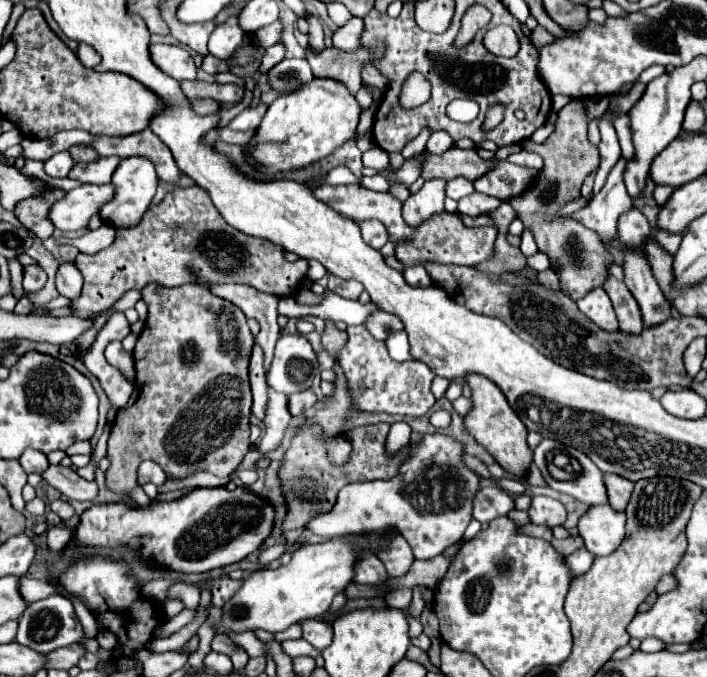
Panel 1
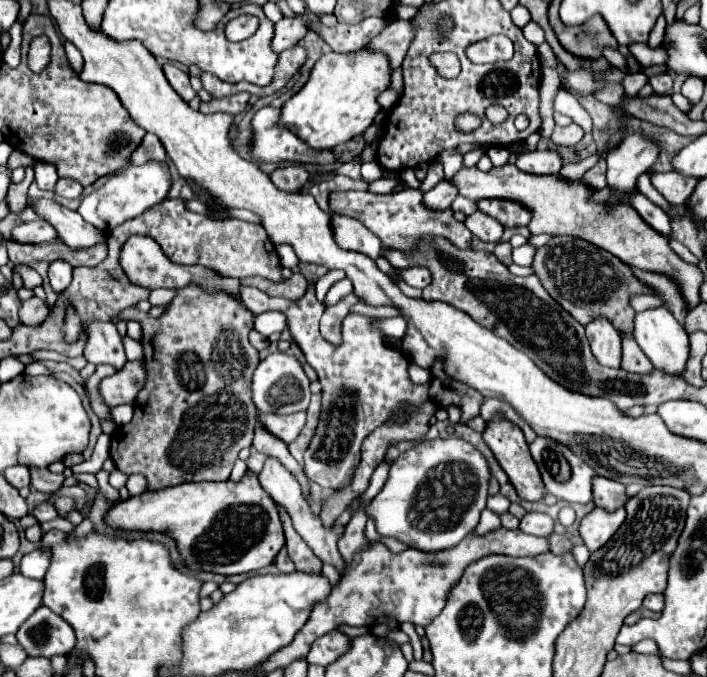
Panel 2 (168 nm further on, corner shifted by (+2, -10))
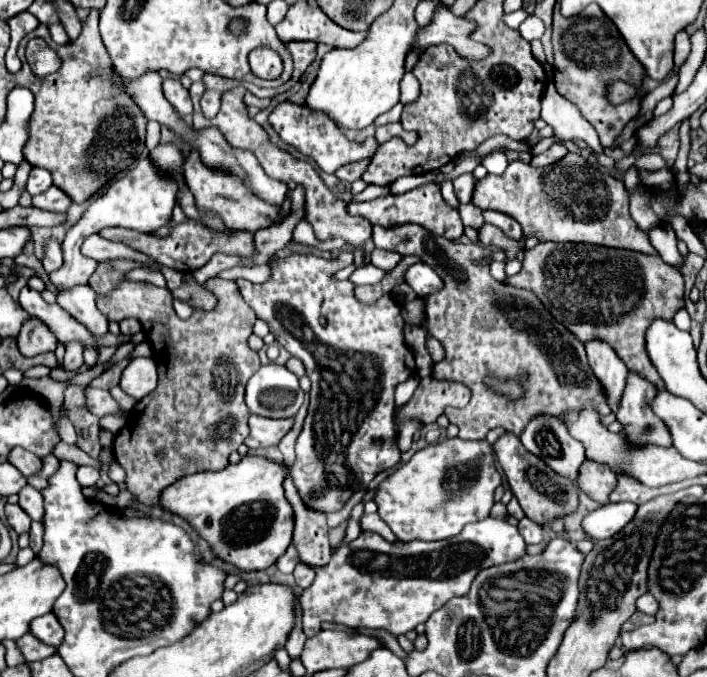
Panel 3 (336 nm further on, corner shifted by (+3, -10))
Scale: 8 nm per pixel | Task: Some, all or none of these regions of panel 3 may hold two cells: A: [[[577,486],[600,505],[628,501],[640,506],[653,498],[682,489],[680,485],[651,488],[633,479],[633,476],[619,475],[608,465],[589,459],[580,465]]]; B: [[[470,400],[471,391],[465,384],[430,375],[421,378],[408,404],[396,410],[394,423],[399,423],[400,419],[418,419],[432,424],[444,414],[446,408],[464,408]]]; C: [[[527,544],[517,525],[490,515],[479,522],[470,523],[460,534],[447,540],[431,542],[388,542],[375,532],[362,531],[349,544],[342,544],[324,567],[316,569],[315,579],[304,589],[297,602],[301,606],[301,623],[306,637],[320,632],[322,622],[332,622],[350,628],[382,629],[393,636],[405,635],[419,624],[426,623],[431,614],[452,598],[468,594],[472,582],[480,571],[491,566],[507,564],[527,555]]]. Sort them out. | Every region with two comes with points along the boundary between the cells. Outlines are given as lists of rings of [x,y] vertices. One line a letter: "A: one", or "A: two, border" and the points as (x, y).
A: two, border (618, 474), (616, 476), (616, 483), (608, 495), (610, 502)
B: one
C: one

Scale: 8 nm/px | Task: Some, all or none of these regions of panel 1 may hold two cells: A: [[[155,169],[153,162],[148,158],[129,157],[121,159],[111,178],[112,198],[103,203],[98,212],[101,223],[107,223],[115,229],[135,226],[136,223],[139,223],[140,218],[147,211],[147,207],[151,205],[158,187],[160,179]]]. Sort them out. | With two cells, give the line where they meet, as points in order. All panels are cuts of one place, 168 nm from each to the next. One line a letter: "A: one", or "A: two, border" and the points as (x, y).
A: one

